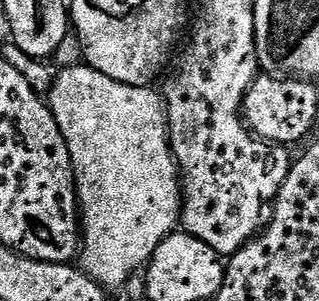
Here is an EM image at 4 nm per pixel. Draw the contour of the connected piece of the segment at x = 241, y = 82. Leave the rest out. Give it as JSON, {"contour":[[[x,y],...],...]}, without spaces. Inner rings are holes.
{"contour":[[[249,39],[249,47],[188,47],[177,72],[165,83],[163,98],[169,116],[169,134],[180,170],[189,178],[179,216],[184,230],[202,239],[222,257],[231,257],[262,230],[267,208],[272,204],[289,173],[291,156],[281,145],[270,145],[254,137],[242,118],[245,92],[259,75],[259,41]]]}

